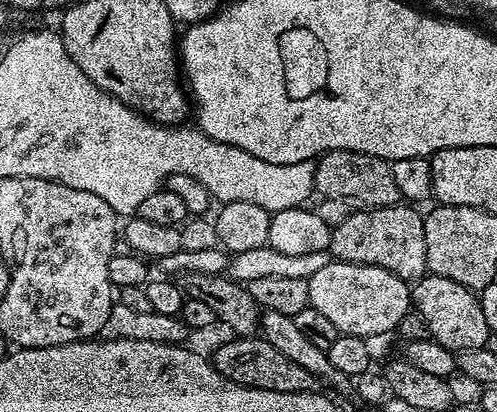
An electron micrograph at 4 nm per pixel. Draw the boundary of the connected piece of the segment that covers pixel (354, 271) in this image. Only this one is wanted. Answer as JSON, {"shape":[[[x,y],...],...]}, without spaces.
{"shape":[[[332,261],[306,280],[309,285],[309,305],[331,324],[337,325],[340,335],[356,335],[370,340],[371,335],[394,332],[413,307],[408,280],[377,265]]]}

